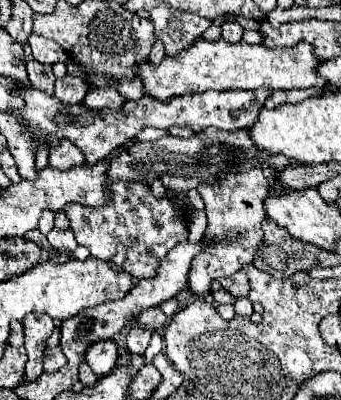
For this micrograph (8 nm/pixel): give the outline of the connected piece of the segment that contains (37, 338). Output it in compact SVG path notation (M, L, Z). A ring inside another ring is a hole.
M30 313L26 319L22 319L24 335L26 335L26 351L28 351L28 363L26 363L26 375L24 383L30 383L32 379L38 379L42 371L42 359L44 359L44 341L50 337L54 329L54 321L44 313Z

